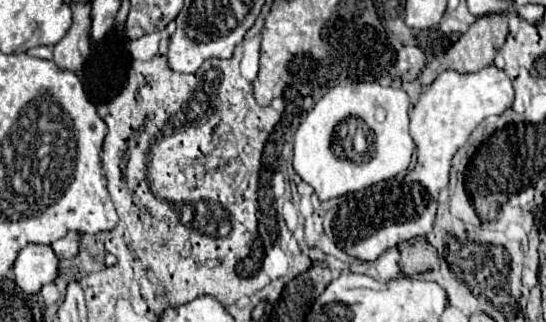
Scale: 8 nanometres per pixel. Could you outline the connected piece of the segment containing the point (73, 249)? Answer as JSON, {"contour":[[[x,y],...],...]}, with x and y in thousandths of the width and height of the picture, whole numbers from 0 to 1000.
{"contour":[[[125,720],[112,745],[93,758],[108,801],[134,801],[145,789],[145,733],[137,720]]]}

